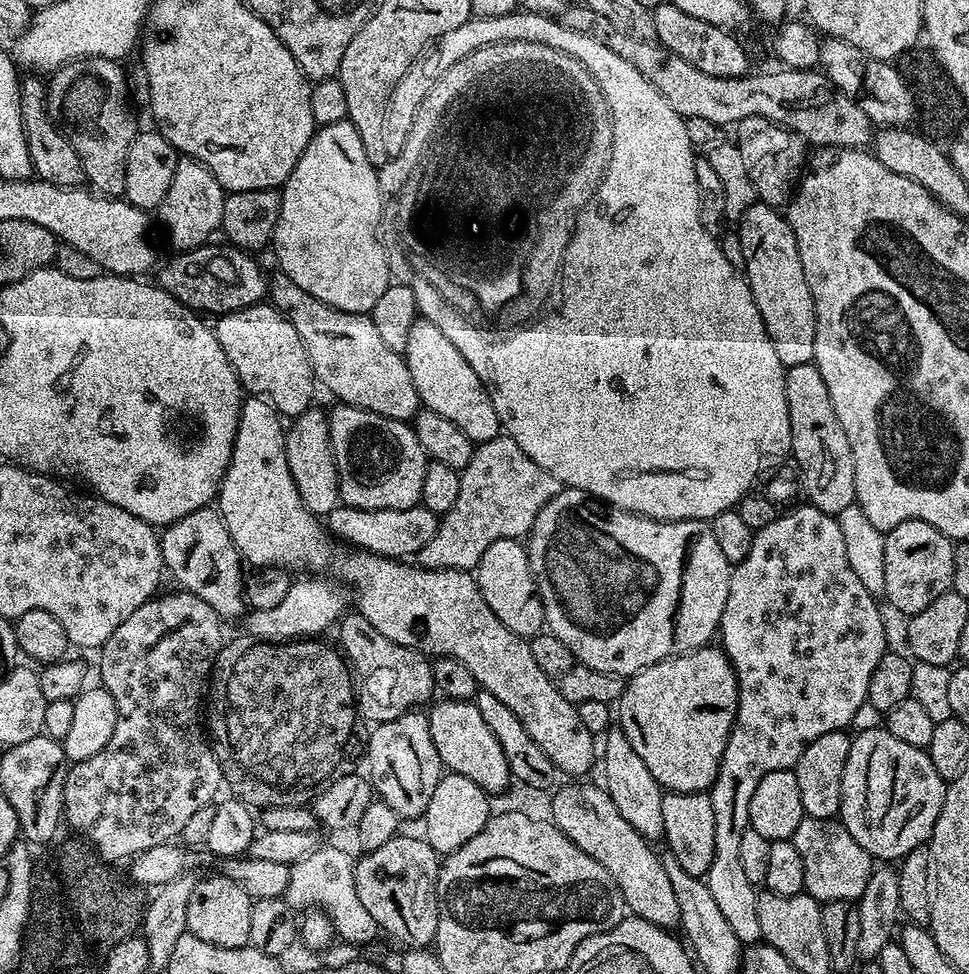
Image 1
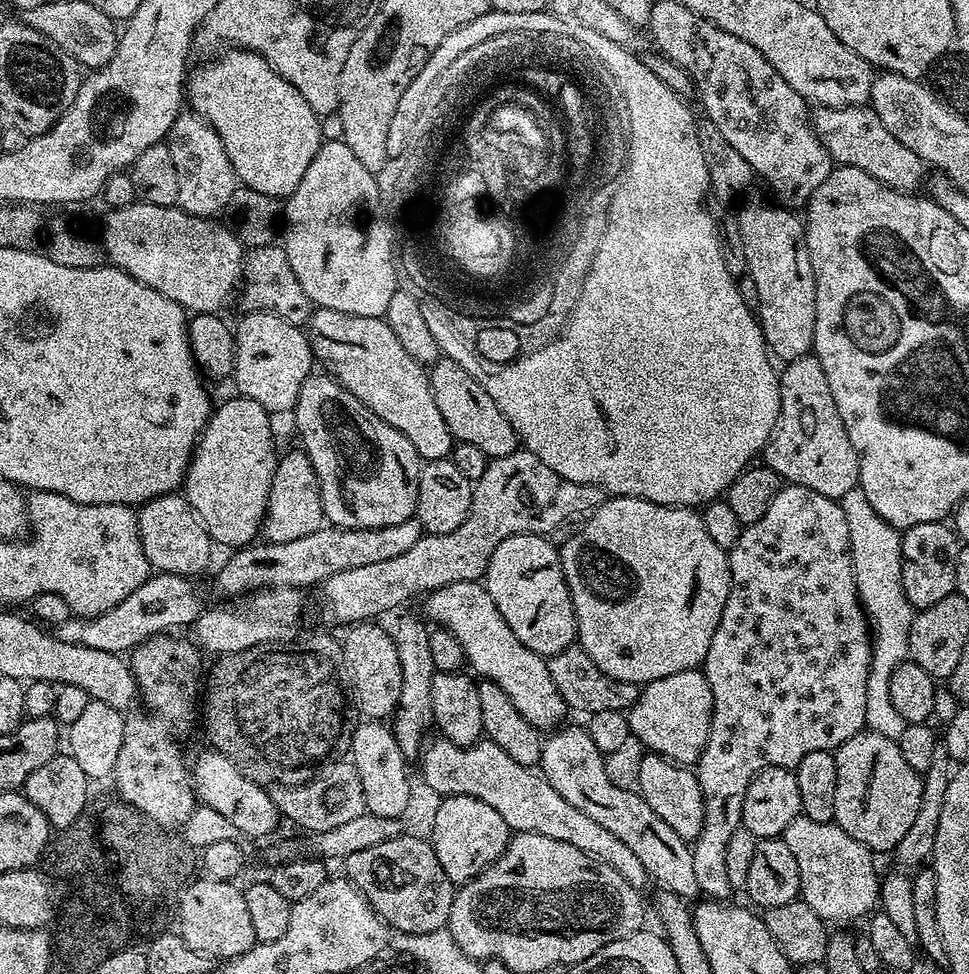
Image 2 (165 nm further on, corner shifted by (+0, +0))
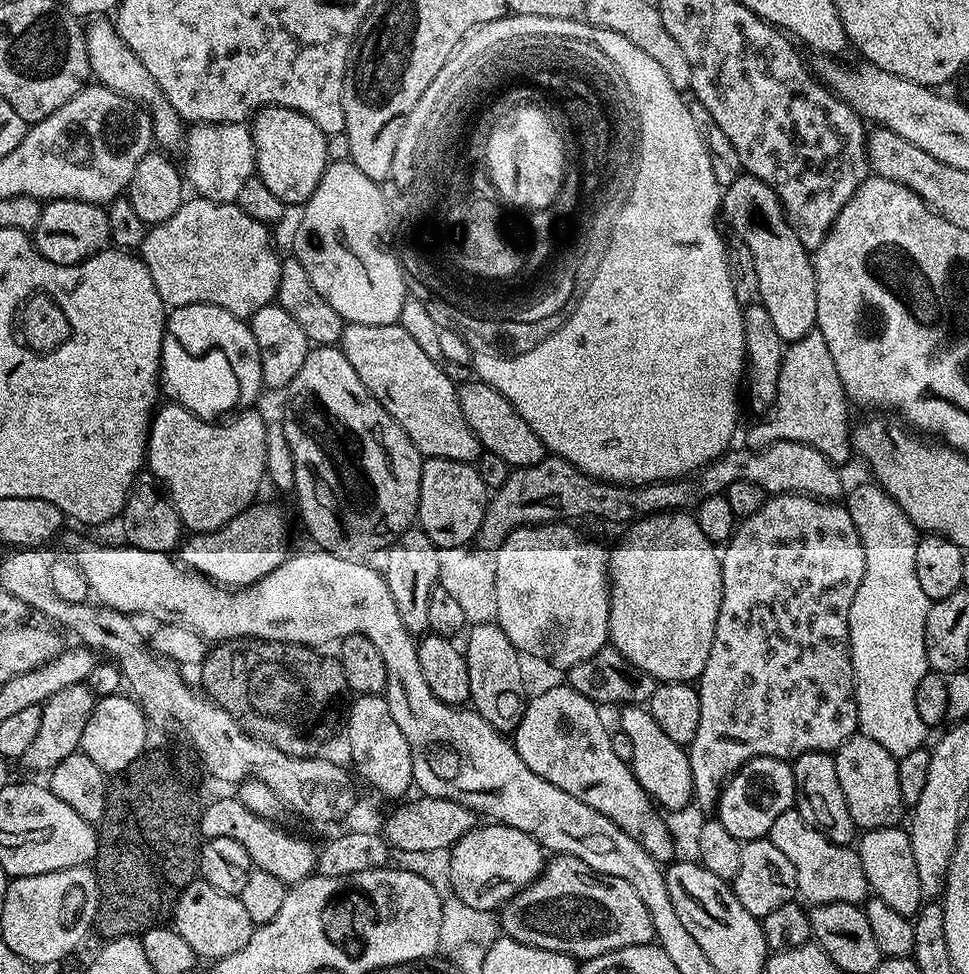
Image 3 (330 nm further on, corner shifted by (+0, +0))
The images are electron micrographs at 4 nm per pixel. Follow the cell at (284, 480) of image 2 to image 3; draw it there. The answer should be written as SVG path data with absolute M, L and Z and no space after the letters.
M254 502L218 530L189 535L178 549L179 563L207 580L231 589L249 588L266 578L266 574L286 559L289 549L284 539L288 536L288 520L278 505L260 503Z

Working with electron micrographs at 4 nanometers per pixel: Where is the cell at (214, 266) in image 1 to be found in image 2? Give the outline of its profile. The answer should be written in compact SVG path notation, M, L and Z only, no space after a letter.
M273 242L261 248L251 249L244 262L242 283L238 289L241 313L269 312L281 316L295 328L303 329L314 311L312 299L302 290L302 282L290 267L290 258L286 258L286 250L279 243Z

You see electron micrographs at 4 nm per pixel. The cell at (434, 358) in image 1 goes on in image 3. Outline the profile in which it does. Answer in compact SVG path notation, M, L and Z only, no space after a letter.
M473 378L468 383L459 385L458 391L462 418L466 418L483 451L498 454L498 458L505 460L509 469L534 466L544 460L546 449L542 438L538 438L538 434L534 434L534 430L526 426L526 418L522 418L522 414L514 410L512 403L502 394L498 394L498 390L494 390L494 386Z

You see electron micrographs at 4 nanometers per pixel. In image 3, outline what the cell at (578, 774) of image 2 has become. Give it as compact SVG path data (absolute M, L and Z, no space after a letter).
M566 682L537 696L535 693L514 733L518 754L538 778L554 782L558 790L566 790L566 794L574 794L578 802L586 802L586 806L594 806L598 814L606 814L606 818L626 830L626 834L637 840L661 866L667 865L677 855L672 832L664 825L665 817L657 810L654 801L636 781L631 767L614 754L612 732L604 725L600 712L590 698L578 694L578 690Z

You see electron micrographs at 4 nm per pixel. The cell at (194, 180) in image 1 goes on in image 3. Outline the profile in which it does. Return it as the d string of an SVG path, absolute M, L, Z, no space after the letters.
M193 124L187 129L182 145L182 175L187 187L192 188L201 200L212 200L216 204L230 204L237 198L242 186L256 172L256 151L252 141L252 130L243 124Z

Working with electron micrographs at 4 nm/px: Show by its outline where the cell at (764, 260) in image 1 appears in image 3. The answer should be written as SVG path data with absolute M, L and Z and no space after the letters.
M742 174L722 192L722 216L728 219L728 224L733 228L735 239L746 242L750 246L750 254L754 254L754 270L758 274L759 303L770 314L774 327L785 342L791 342L810 334L816 328L816 315L818 314L818 290L814 278L813 257L809 249L798 242L798 234L794 234L792 227L784 216L784 208L780 205L779 198L758 178Z

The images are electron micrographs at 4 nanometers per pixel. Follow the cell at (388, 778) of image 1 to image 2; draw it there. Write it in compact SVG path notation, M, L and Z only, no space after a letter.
M404 616L397 622L396 628L391 629L392 641L398 650L398 662L402 662L402 694L390 727L398 746L408 758L421 755L422 745L425 743L424 731L433 727L430 686L434 686L437 673L434 661L430 658L429 625L417 616Z

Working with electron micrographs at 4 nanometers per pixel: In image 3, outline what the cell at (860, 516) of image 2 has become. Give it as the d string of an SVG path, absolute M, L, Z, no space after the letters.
M860 484L850 492L846 507L850 518L854 518L854 530L858 530L866 554L866 570L848 615L858 728L899 758L910 754L910 750L925 747L924 739L930 736L918 715L916 701L918 682L930 671L926 658L926 614L930 601L914 570L918 529L879 484Z

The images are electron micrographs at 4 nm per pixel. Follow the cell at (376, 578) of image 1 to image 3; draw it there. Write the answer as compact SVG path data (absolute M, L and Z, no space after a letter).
M169 402L164 409L161 407L159 411L152 417L152 427L148 429L148 450L146 453L146 468L147 471L152 471L151 475L155 477L161 485L162 483L168 487L167 495L170 497L172 505L176 508L176 513L180 516L180 522L184 525L189 533L195 534L198 532L213 532L222 526L226 526L230 522L230 518L234 518L238 514L242 514L242 510L249 508L257 499L256 491L260 488L260 483L265 483L266 473L266 426L264 425L265 417L259 416L256 410L244 410L239 413L229 424L220 424L224 422L209 422L200 419L190 410L186 410L181 404Z

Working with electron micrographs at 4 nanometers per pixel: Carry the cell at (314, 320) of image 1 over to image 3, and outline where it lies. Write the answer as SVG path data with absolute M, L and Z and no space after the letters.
M397 322L386 326L345 323L338 345L346 354L346 362L354 366L358 378L382 402L382 406L402 426L424 458L475 462L482 451L478 438L462 418L457 385L444 373L441 365L430 362L422 346L402 330Z

